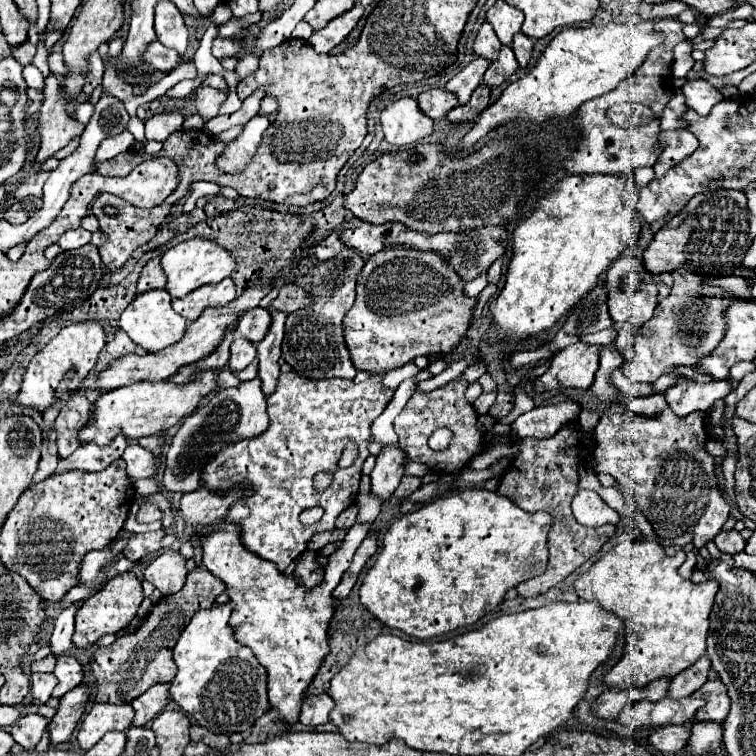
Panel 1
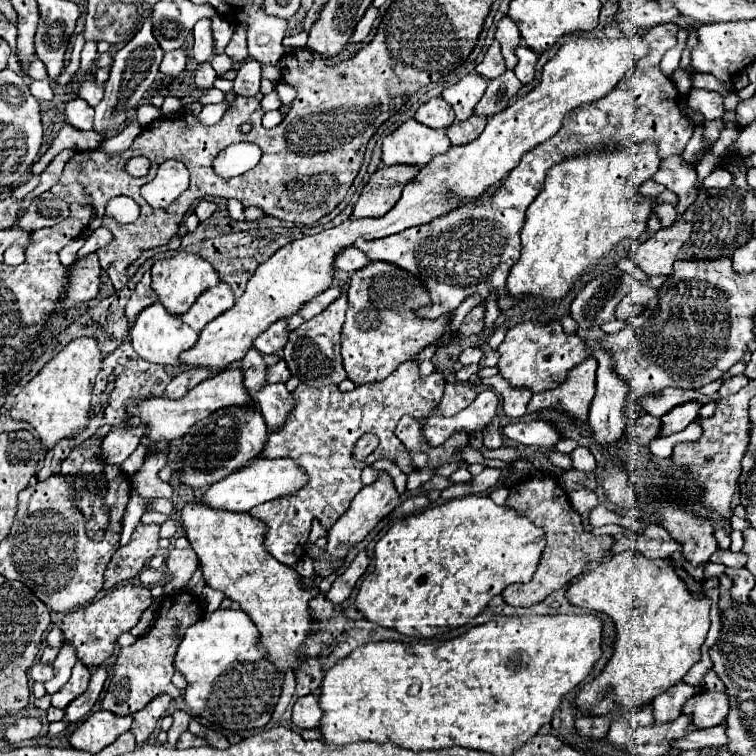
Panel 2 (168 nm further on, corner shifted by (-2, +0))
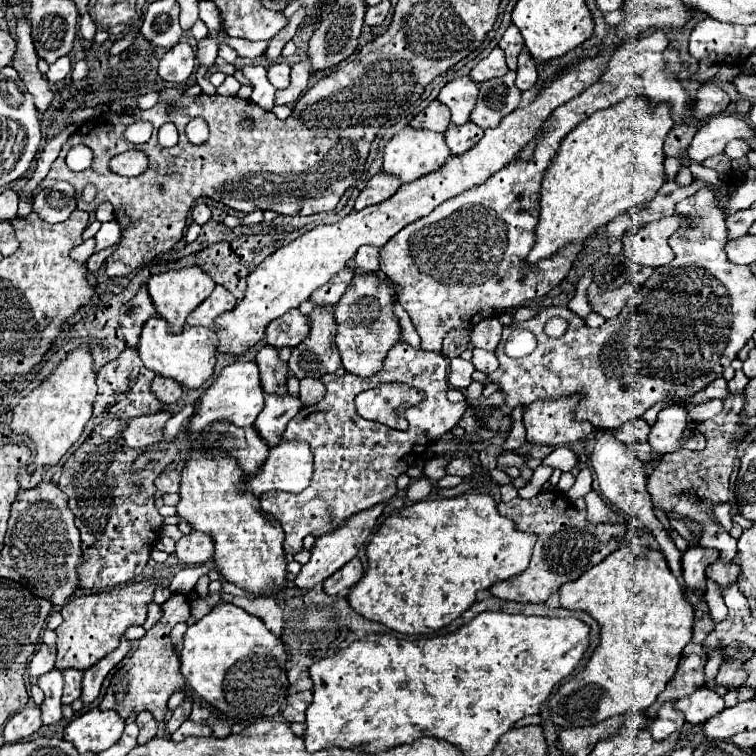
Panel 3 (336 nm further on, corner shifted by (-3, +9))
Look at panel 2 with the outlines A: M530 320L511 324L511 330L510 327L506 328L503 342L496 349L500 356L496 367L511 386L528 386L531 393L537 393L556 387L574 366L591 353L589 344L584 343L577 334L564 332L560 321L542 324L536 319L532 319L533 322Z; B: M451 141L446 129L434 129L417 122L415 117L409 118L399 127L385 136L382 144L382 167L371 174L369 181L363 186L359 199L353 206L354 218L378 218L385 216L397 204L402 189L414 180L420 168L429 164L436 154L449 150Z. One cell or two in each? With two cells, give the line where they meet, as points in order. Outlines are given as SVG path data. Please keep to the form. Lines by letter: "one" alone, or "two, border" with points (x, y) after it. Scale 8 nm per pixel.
A: one
B: two, border (382, 165), (409, 163), (416, 165), (419, 169)

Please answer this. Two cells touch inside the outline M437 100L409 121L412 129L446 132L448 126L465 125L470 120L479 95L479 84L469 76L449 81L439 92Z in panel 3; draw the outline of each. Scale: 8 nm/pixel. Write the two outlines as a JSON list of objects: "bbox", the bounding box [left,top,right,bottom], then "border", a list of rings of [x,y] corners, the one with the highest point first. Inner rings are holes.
[{"bbox":[437,76,479,125],"border":[[[469,76],[449,81],[439,92],[437,100],[450,109],[451,124],[465,125],[470,120],[479,95],[479,84]]]},{"bbox":[409,100,451,134],"border":[[[432,100],[429,104],[424,111],[418,113],[409,121],[409,127],[444,134],[448,126],[451,125],[450,109],[438,100]]]}]

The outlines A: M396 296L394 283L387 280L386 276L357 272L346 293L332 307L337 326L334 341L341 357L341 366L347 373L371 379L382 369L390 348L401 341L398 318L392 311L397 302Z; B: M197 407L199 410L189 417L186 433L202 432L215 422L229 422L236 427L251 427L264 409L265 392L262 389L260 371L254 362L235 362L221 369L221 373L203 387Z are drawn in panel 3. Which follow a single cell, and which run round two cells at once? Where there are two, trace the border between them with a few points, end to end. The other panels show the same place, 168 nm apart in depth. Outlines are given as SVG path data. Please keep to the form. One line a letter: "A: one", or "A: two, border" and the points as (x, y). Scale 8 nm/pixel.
A: one
B: one

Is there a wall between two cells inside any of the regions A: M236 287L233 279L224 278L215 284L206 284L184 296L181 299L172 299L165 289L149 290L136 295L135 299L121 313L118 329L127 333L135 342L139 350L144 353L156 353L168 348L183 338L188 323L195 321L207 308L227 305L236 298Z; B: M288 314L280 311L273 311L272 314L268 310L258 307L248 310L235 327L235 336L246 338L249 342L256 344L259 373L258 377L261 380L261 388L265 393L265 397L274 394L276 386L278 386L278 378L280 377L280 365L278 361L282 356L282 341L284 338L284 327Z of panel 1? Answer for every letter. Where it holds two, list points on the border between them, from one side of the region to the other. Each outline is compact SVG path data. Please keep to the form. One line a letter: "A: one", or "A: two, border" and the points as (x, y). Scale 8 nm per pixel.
A: two, border (172, 299), (171, 305), (188, 322)
B: two, border (271, 314), (271, 323), (267, 328), (266, 334), (256, 345)

